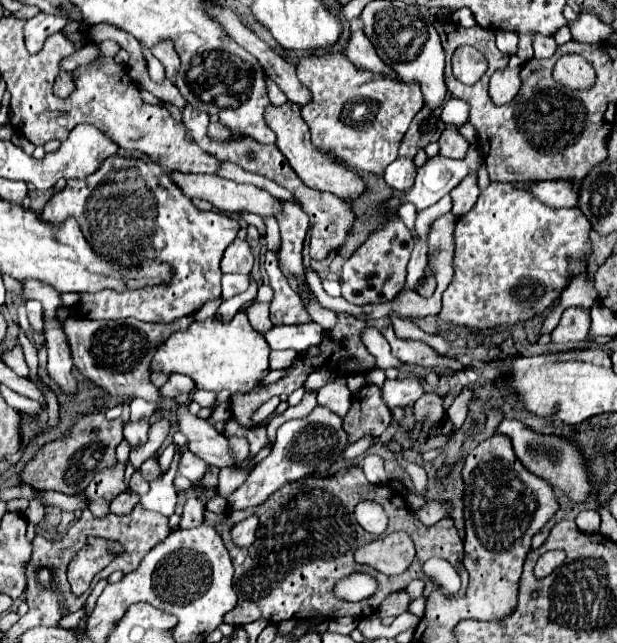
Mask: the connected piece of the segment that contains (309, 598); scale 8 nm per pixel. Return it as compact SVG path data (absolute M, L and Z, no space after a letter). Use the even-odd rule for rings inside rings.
M361 468L339 470L333 478L305 476L299 482L291 482L273 492L261 506L239 510L237 516L229 514L229 528L251 514L257 514L261 518L257 542L253 544L253 564L249 550L239 550L233 544L227 546L233 556L235 568L233 588L239 596L237 606L225 616L225 622L233 626L243 626L259 618L267 618L269 622L305 620L315 614L323 614L329 620L339 616L367 618L377 612L379 604L389 594L407 588L407 584L415 578L425 580L421 566L429 558L447 560L457 568L463 584L467 584L467 570L461 564L463 540L459 538L453 520L445 518L433 526L421 524L411 514L399 492L395 492L387 484L371 484ZM367 498L375 498L375 502L385 506L385 514L389 514L389 524L383 536L389 536L391 532L407 532L415 542L415 560L401 576L381 576L379 572L367 568L367 564L355 562L355 552L363 544L379 538L363 530L355 518L355 506ZM351 572L367 572L369 576L375 576L375 580L379 580L379 592L375 592L375 596L369 596L367 600L361 600L359 604L347 604L345 600L339 600L335 592L331 592L331 588L335 588L335 580L343 580L343 576L349 576Z

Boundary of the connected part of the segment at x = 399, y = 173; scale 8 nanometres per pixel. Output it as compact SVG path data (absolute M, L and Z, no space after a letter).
M397 158L393 164L385 170L385 182L398 191L408 191L415 180L415 164L411 158Z

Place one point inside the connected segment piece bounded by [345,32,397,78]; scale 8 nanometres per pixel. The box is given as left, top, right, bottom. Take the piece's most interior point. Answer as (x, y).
(359, 50)

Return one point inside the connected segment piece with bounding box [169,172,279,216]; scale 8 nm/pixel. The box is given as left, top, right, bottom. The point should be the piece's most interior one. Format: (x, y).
(226, 195)

